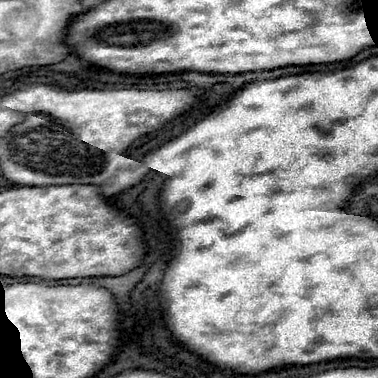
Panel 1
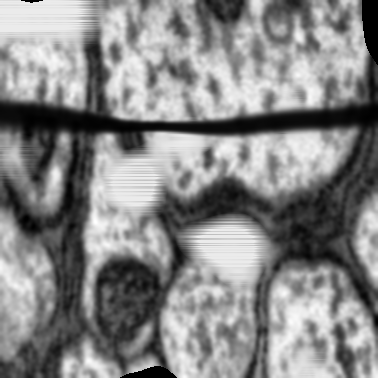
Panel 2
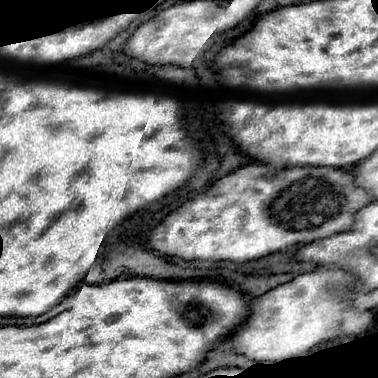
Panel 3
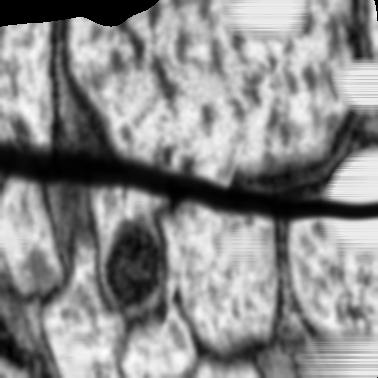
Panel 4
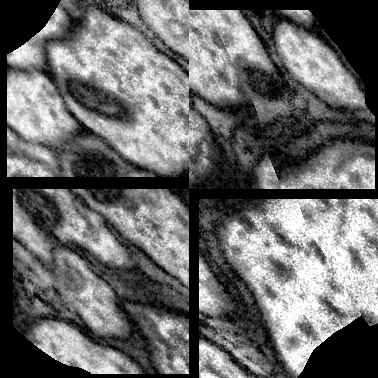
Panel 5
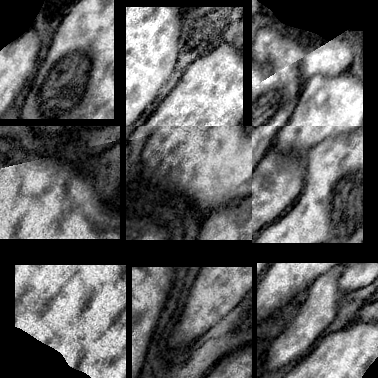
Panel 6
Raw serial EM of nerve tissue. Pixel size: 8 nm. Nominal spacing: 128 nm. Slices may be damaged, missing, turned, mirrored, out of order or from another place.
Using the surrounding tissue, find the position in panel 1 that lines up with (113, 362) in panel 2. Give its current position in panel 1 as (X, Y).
(10, 140)

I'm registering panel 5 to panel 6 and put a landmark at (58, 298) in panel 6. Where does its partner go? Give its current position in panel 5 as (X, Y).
(376, 288)

